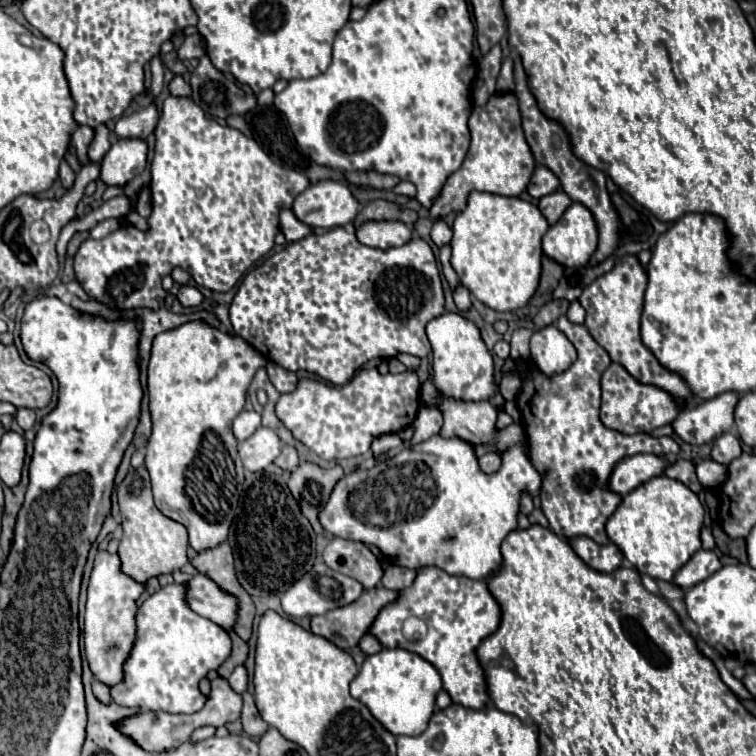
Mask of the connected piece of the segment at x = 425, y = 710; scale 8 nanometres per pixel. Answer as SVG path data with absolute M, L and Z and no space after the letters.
M385 648L365 658L359 674L351 682L351 696L363 702L369 712L393 736L417 736L425 730L433 710L435 696L441 690L439 672L421 656L403 648Z

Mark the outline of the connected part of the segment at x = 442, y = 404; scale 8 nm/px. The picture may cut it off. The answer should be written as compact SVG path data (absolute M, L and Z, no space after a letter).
M427 380L423 384L423 400L425 400L425 404L439 404L439 408L443 410L445 422L443 422L439 434L445 438L461 438L461 440L469 442L471 446L489 444L489 446L495 446L501 454L525 438L525 430L517 424L511 424L511 426L499 430L497 428L497 410L489 402L461 402L461 400L449 400L449 398L437 400L435 386L431 384L431 380Z

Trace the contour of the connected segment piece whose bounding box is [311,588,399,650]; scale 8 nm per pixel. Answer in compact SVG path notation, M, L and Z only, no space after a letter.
M387 588L365 590L363 596L343 608L331 610L323 616L311 618L311 630L343 650L349 650L359 644L359 640L369 632L369 626L375 622L377 614L391 602L399 598L399 592Z

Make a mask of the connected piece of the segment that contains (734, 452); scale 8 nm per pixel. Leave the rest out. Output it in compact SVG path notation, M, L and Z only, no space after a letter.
M731 432L721 434L715 442L713 442L713 450L711 450L711 458L719 464L729 464L733 458L741 456L741 442L737 436L733 436Z

